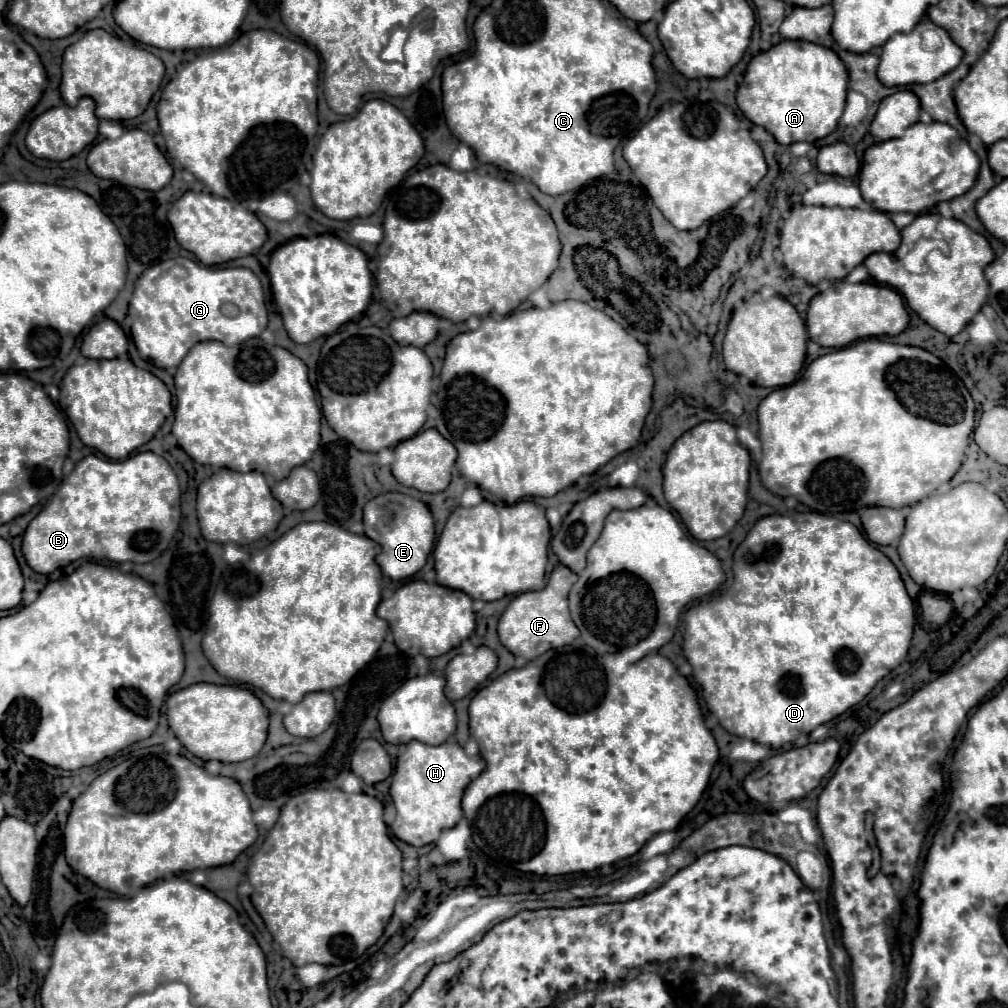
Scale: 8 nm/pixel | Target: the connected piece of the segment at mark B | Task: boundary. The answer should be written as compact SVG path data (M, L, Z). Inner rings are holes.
M138 452L126 460L112 462L86 456L72 474L62 480L50 504L28 524L22 538L22 552L34 572L50 574L54 568L80 558L108 558L112 562L152 562L170 544L180 524L180 486L170 464L154 452Z

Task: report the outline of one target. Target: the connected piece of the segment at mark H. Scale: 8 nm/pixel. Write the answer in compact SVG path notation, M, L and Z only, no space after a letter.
M412 740L406 744L406 750L396 760L396 772L390 786L390 796L396 808L396 820L392 824L392 832L398 840L412 846L426 846L436 842L444 828L454 828L462 818L462 794L470 780L476 780L486 768L486 762L480 756L468 756L460 744L444 742L440 746L428 746L424 742Z

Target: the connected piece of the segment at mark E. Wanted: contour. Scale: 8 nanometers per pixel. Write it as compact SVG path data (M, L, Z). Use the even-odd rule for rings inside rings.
M382 494L372 498L364 506L364 530L366 536L370 536L382 546L382 552L376 562L382 572L392 580L404 580L416 574L426 564L426 558L432 552L436 540L434 518L428 506L404 494Z

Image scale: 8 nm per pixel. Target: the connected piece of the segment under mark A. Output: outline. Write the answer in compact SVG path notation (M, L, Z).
M782 40L752 58L736 102L750 122L766 128L776 142L788 146L800 140L814 142L834 132L844 112L846 94L848 72L834 50L804 40Z

